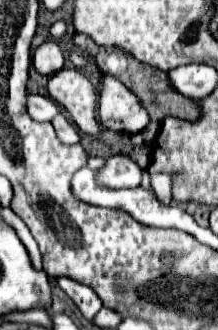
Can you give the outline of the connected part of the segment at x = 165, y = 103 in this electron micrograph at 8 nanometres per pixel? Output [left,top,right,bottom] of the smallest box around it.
[73,34,199,144]

